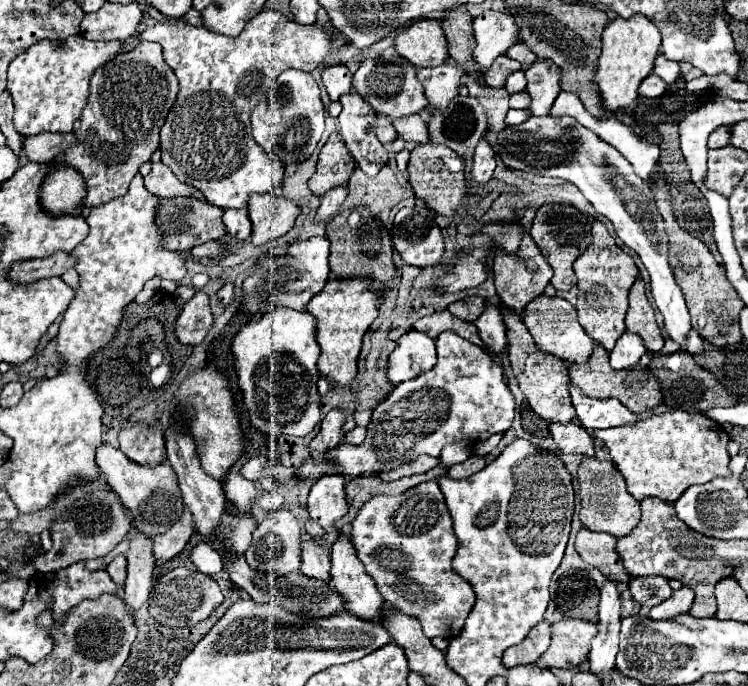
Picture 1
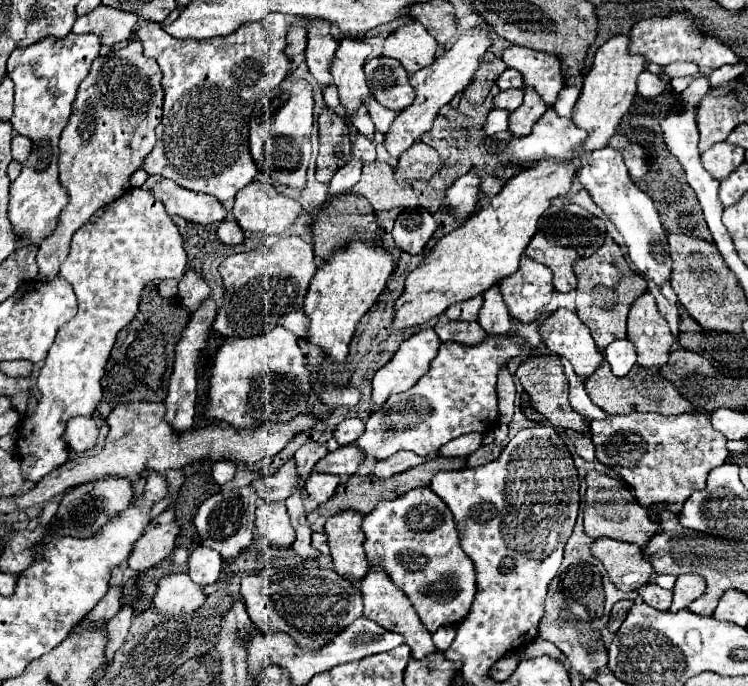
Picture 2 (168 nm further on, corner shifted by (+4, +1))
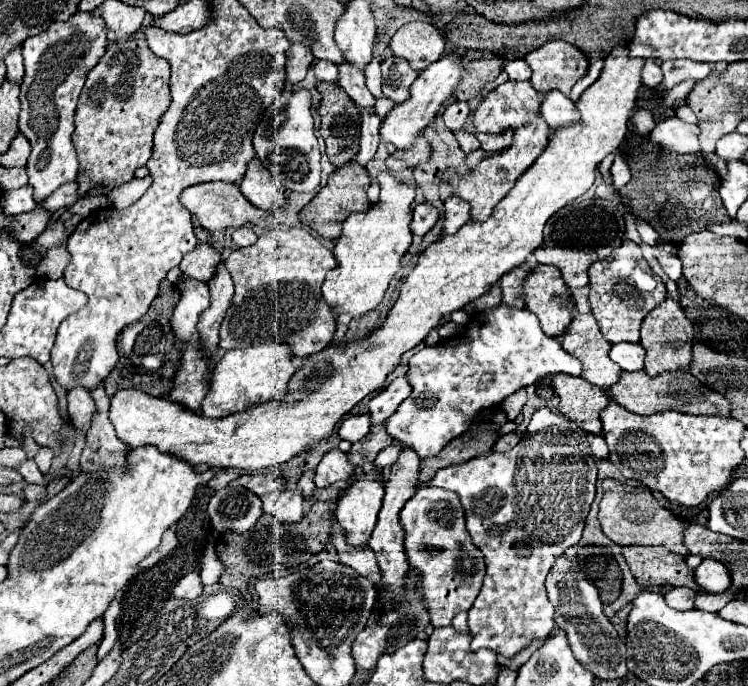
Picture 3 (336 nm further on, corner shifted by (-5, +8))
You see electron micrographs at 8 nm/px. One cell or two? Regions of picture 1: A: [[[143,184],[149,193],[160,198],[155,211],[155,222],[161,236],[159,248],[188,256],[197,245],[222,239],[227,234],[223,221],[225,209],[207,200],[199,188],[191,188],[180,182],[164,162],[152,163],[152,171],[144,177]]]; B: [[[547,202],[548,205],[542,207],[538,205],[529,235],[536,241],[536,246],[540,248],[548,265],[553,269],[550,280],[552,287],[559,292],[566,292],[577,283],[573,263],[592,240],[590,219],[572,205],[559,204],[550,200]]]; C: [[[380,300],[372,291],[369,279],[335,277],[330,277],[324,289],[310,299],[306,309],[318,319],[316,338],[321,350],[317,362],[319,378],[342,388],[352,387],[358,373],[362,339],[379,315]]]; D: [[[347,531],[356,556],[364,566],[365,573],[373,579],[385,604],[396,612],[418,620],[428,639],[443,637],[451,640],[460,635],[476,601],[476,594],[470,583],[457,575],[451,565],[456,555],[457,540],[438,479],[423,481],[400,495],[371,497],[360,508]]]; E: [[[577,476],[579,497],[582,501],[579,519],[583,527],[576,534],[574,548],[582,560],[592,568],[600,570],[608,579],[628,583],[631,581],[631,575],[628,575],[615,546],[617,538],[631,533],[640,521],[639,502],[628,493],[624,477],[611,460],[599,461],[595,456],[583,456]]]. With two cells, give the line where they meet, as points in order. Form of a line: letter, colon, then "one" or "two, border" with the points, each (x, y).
A: two, border (203, 197), (189, 194), (182, 197), (160, 198)
B: one
C: one
D: one
E: two, border (583, 527), (586, 526), (591, 530), (607, 532), (616, 538)

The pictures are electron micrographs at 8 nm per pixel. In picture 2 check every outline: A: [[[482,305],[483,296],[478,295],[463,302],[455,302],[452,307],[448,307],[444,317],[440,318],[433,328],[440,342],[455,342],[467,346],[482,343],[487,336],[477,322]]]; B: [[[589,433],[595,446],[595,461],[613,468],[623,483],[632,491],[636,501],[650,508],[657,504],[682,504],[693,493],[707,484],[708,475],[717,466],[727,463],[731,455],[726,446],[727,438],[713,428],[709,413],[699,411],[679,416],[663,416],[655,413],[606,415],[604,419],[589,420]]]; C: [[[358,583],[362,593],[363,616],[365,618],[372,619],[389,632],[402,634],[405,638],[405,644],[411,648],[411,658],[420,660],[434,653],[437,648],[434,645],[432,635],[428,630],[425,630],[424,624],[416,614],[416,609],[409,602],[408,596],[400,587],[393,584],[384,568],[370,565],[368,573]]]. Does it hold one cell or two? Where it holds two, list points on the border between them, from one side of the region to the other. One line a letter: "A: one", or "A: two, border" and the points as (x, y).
A: two, border (443, 317), (455, 320), (476, 321)
B: one
C: one

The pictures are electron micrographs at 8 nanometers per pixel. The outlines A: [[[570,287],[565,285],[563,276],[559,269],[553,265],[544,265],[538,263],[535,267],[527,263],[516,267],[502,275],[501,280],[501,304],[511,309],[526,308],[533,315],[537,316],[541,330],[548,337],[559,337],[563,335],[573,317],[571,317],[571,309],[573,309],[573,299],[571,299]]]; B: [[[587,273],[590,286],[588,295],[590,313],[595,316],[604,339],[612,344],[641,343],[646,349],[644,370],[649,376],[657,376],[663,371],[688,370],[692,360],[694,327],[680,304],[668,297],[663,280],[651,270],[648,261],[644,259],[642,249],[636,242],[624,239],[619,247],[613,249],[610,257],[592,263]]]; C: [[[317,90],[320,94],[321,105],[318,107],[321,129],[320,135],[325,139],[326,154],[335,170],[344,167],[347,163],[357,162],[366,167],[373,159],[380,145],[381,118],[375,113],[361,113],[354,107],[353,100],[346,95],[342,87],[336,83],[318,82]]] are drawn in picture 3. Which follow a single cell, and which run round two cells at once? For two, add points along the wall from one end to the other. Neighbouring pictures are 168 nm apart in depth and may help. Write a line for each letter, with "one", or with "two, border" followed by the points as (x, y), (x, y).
A: two, border (533, 267), (521, 283), (524, 307)
B: two, border (667, 297), (662, 299), (642, 319), (639, 328), (639, 342)
C: two, border (361, 113), (359, 115), (361, 119), (359, 148), (354, 155), (354, 159)

